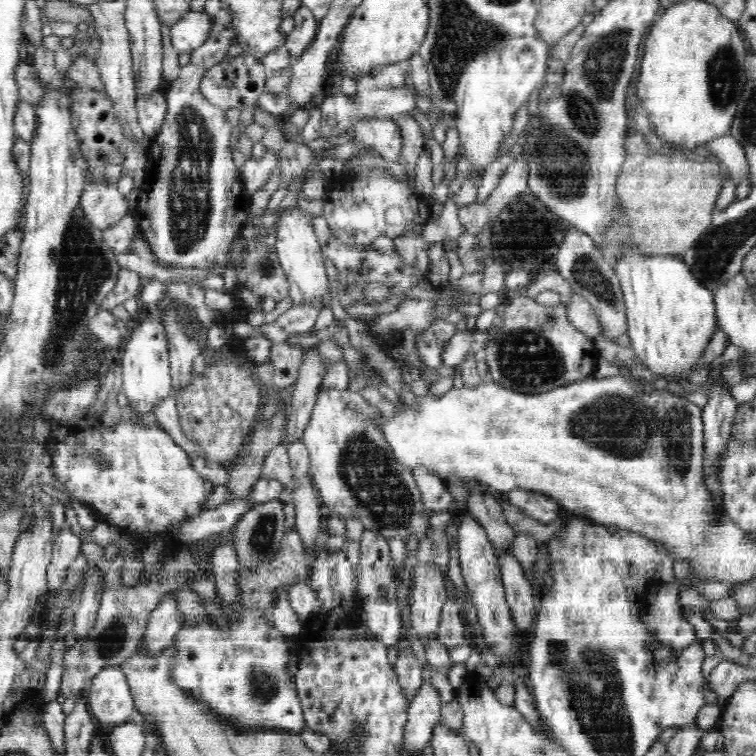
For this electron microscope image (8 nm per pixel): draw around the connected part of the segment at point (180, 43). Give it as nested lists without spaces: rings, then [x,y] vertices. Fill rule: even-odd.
[[[190,11],[171,27],[171,42],[178,54],[191,53],[208,38],[211,20],[204,11]]]

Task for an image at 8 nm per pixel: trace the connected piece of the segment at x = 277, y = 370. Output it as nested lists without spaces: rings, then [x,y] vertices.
[[[280,344],[272,348],[272,381],[278,388],[286,388],[290,384],[296,384],[299,380],[300,366],[302,366],[302,348]]]

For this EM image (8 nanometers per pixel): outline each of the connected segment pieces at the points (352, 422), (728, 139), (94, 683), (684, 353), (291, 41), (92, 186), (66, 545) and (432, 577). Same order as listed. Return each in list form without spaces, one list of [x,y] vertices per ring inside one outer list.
[[[320,387],[316,404],[312,408],[312,420],[302,435],[311,460],[309,464],[311,480],[318,488],[324,506],[347,523],[354,519],[360,520],[364,530],[374,531],[388,540],[390,538],[402,540],[428,538],[428,532],[432,530],[428,519],[434,512],[429,513],[424,510],[420,491],[412,472],[396,460],[374,421],[375,414],[360,393],[352,394],[348,390]]]
[[[724,134],[707,144],[709,154],[716,155],[728,168],[729,178],[736,186],[748,176],[749,164],[745,157],[743,146],[730,134]]]
[[[118,666],[102,668],[89,682],[86,695],[90,712],[103,727],[111,729],[133,719],[134,699]]]
[[[632,252],[624,258],[614,258],[612,265],[623,286],[631,349],[638,354],[644,368],[658,374],[678,374],[674,378],[684,380],[682,374],[700,364],[694,360],[703,360],[704,351],[719,327],[713,291],[696,280],[680,256]]]
[[[300,5],[293,12],[294,30],[288,35],[288,44],[285,47],[290,50],[292,56],[300,56],[314,40],[319,23],[314,18],[312,11],[304,5]]]
[[[87,182],[80,196],[80,208],[92,226],[103,231],[128,212],[128,199],[113,182]]]
[[[68,523],[58,535],[54,536],[51,564],[47,568],[47,594],[59,587],[65,576],[65,570],[76,561],[77,556],[81,553],[81,544],[81,538],[71,531]]]
[[[434,564],[415,566],[415,584],[411,604],[411,624],[422,643],[437,640],[441,610],[446,600],[444,574]]]

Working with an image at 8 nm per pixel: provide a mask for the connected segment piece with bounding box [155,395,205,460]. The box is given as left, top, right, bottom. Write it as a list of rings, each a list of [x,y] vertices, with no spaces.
[[[168,395],[166,399],[162,400],[162,404],[155,409],[155,417],[163,430],[168,431],[168,434],[179,444],[189,455],[194,458],[205,458],[201,448],[192,442],[187,436],[182,434],[182,427],[180,427],[180,419],[178,419],[178,410],[175,400]]]

